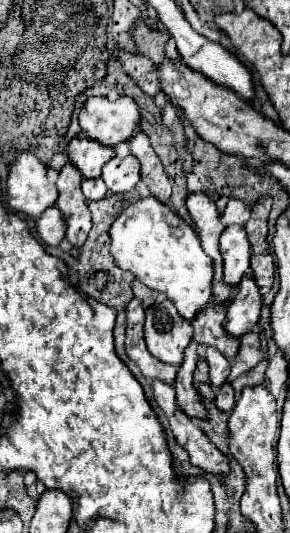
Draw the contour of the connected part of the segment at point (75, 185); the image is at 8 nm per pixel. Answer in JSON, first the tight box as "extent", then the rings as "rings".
{"extent":[56,163,92,247],"rings":[[[66,163],[60,169],[60,177],[56,181],[58,187],[56,205],[60,207],[66,221],[66,239],[74,247],[84,245],[92,227],[88,205],[80,189],[80,181],[82,181],[82,173],[72,163]]]}

